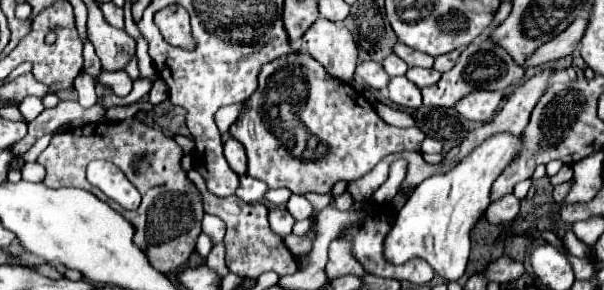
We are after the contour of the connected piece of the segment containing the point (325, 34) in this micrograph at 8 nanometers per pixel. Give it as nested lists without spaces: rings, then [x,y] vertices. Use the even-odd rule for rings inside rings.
[[[319,17],[301,37],[301,49],[317,59],[329,75],[349,81],[357,65],[357,43],[343,23]]]

